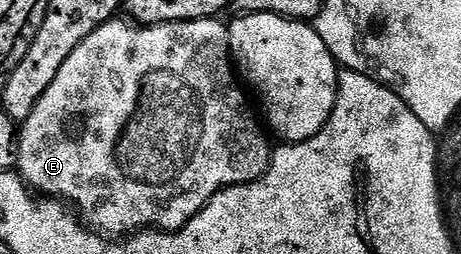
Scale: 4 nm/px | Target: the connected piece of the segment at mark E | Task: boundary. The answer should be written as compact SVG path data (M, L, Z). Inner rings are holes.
M116 17L96 27L93 33L89 33L89 37L85 37L85 41L81 41L81 45L77 45L77 49L73 49L73 53L69 53L65 65L57 69L53 85L45 89L41 101L37 101L37 109L33 109L33 113L29 113L27 120L20 126L17 173L23 182L40 196L66 201L78 212L86 226L104 236L127 237L144 229L179 231L219 191L242 183L252 183L255 179L261 178L271 163L273 143L264 124L260 120L260 124L255 120L255 115L247 104L248 92L241 86L236 68L233 66L226 22L219 23L223 21L212 17L190 19L180 23L136 25L131 21L122 23L121 19Z

